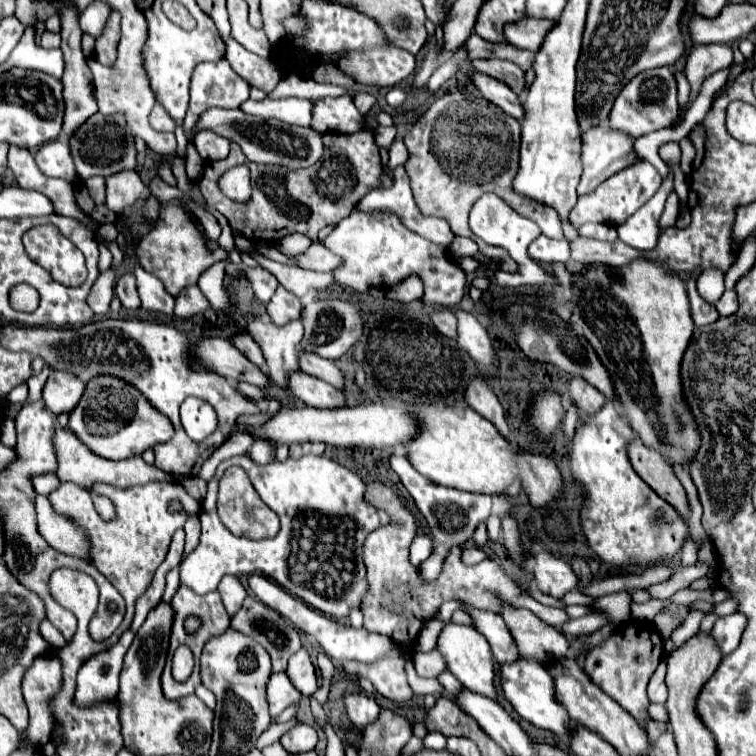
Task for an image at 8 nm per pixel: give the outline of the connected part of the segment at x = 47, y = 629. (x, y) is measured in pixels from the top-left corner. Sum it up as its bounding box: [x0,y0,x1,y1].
[41,619,66,648]

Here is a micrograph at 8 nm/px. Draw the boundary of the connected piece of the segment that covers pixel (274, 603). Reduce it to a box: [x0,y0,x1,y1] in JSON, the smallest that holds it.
[249,575,393,661]

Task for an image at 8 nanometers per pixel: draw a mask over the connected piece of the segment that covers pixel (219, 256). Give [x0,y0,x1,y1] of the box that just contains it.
[135,205,229,297]

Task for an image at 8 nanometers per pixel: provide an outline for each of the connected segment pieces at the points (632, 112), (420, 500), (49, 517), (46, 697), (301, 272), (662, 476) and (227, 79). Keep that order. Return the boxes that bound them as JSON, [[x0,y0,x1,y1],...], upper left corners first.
[[609,67,677,139],[389,455,491,581],[35,495,89,559],[22,655,63,747],[232,231,333,299],[629,437,691,521],[183,59,249,141]]

